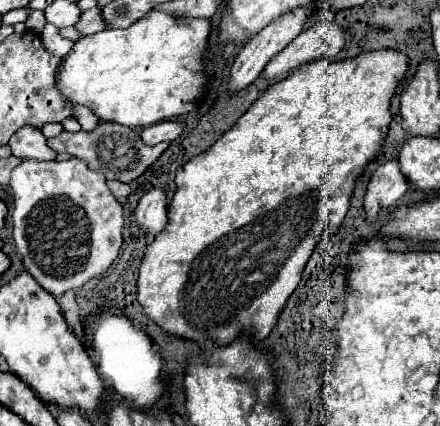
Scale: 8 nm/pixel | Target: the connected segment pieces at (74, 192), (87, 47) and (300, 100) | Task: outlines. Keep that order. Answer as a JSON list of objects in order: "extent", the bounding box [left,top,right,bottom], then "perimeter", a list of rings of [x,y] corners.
[{"extent":[10,158,122,296],"perimeter":[[[24,158],[14,170],[10,180],[14,196],[14,244],[24,258],[24,268],[36,278],[36,282],[46,288],[52,296],[62,296],[66,290],[84,286],[94,276],[108,270],[122,246],[122,206],[110,194],[106,178],[102,172],[90,170],[82,160],[70,158],[66,162],[42,162]]]},{"extent":[58,12,210,126],"perimeter":[[[148,12],[126,30],[106,28],[92,36],[80,38],[66,54],[58,68],[58,90],[74,104],[90,108],[104,122],[118,122],[124,126],[152,126],[170,116],[194,110],[194,100],[200,98],[208,84],[205,64],[202,62],[204,46],[210,34],[210,22],[200,18],[180,18],[180,22],[164,12]]]},{"extent":[138,48,408,346],"perimeter":[[[384,48],[384,50],[370,50],[360,52],[356,58],[340,60],[340,62],[326,62],[326,60],[314,60],[310,64],[304,64],[296,68],[288,78],[276,82],[270,86],[252,106],[250,110],[238,118],[238,122],[224,132],[214,146],[210,146],[206,152],[194,156],[188,160],[178,172],[176,172],[176,194],[168,208],[168,226],[164,232],[156,236],[156,240],[146,248],[144,260],[140,264],[140,276],[138,276],[138,302],[144,308],[144,314],[150,316],[158,326],[162,326],[166,332],[182,338],[192,338],[196,344],[206,344],[206,340],[216,342],[220,346],[230,344],[238,334],[242,334],[248,328],[254,328],[254,338],[264,340],[270,330],[274,328],[278,314],[282,312],[288,296],[294,292],[294,288],[300,282],[300,274],[310,260],[314,248],[334,234],[348,208],[350,198],[354,192],[356,180],[362,176],[366,166],[380,154],[380,148],[384,144],[384,138],[388,134],[388,124],[392,120],[390,114],[390,100],[400,86],[400,82],[406,76],[408,70],[408,56],[400,50]]]}]

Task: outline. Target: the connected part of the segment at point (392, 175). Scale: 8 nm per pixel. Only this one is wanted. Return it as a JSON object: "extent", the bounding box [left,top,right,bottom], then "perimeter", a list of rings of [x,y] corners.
{"extent":[364,160,408,222],"perimeter":[[[396,160],[382,164],[370,178],[368,192],[364,196],[366,222],[376,222],[382,210],[392,208],[408,190],[408,182],[400,172]]]}

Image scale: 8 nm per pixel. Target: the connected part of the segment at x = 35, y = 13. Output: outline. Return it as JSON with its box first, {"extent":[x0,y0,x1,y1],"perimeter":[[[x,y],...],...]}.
{"extent":[26,8,46,34],"perimeter":[[[30,8],[30,18],[26,20],[26,28],[28,28],[28,30],[34,30],[36,34],[40,34],[42,28],[44,28],[44,24],[46,24],[44,14],[42,14],[40,10],[32,10],[32,8]]]}

